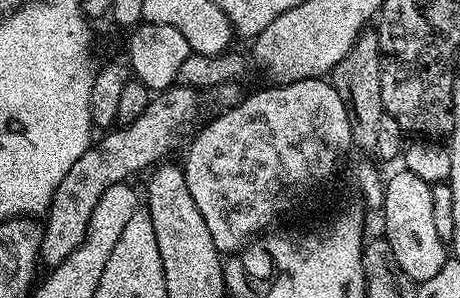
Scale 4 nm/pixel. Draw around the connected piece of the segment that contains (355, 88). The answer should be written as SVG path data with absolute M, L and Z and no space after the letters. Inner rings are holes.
M375 29L361 30L350 52L346 52L346 56L342 56L342 60L338 60L338 64L333 68L330 81L346 104L353 147L370 148L378 140L378 120L382 120L385 114L382 104L380 35Z

